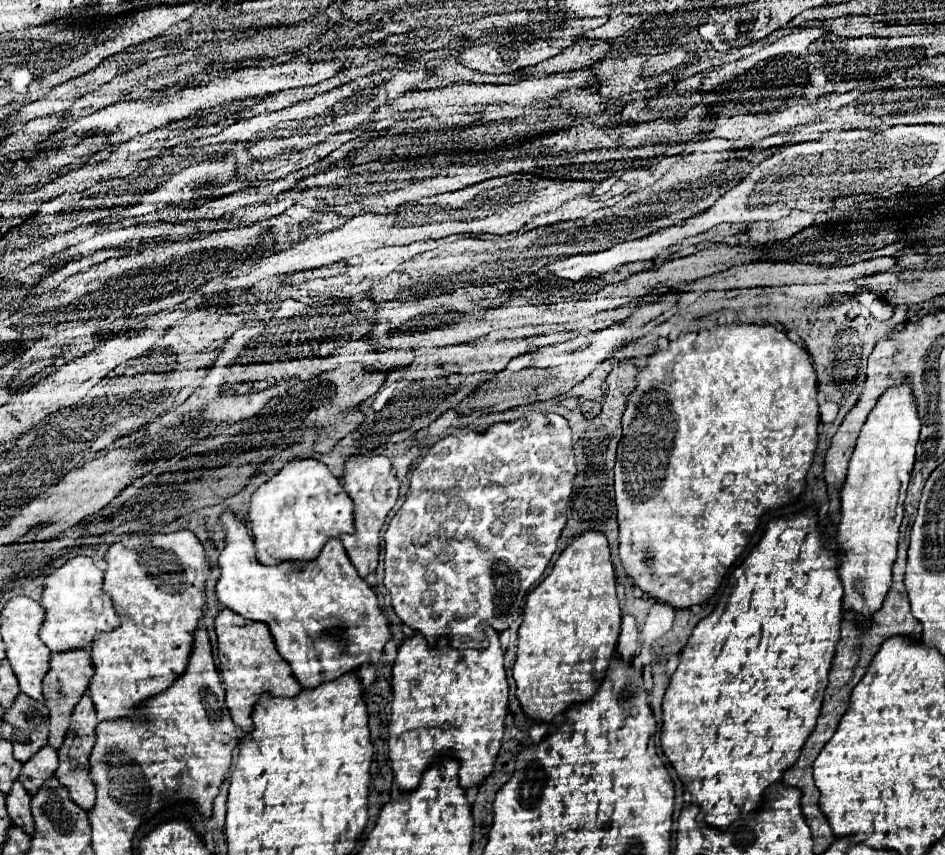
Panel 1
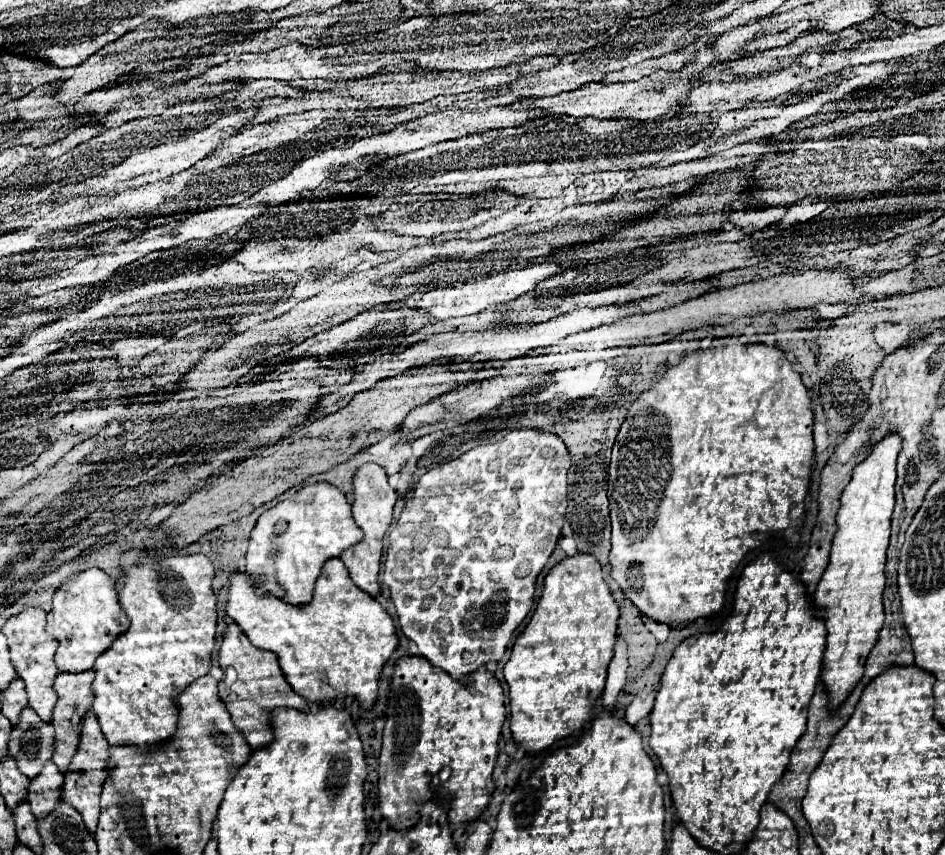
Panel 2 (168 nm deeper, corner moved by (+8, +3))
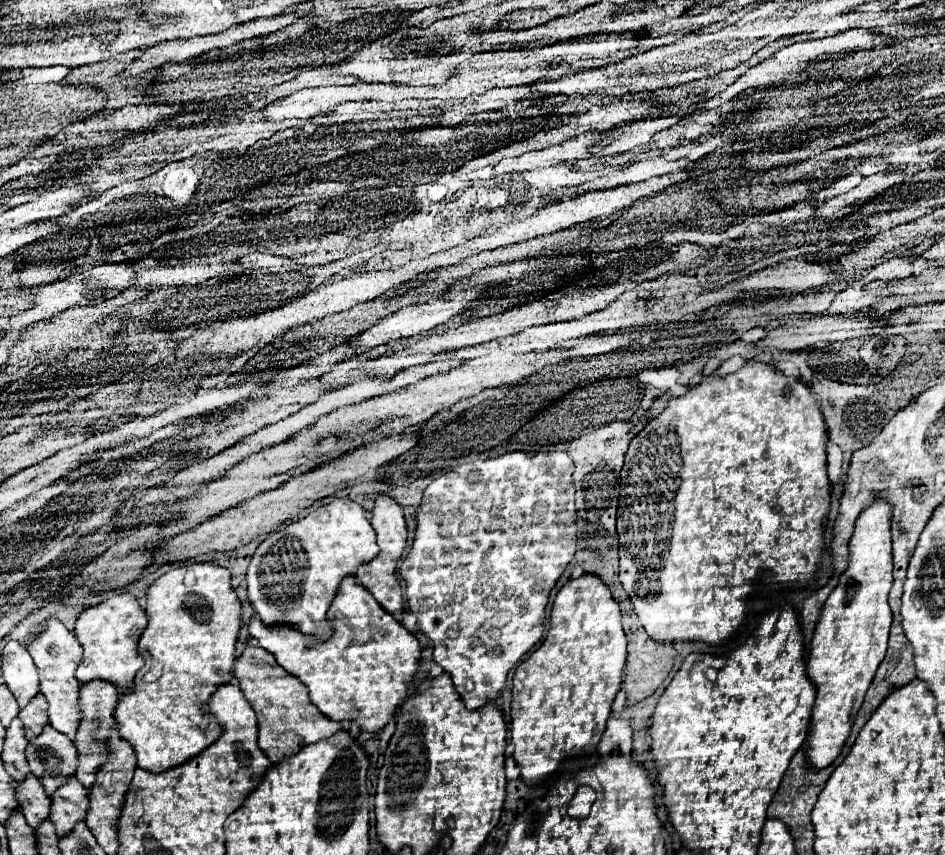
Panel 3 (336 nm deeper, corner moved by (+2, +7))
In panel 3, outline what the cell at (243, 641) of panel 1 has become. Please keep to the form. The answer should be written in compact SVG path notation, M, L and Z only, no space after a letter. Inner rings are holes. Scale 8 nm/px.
M245 644L243 654L237 658L233 674L239 682L239 688L259 720L259 748L275 764L281 758L293 756L301 746L313 744L319 738L329 738L343 726L329 720L315 708L307 696L307 688L289 672L285 672L275 656L259 646Z

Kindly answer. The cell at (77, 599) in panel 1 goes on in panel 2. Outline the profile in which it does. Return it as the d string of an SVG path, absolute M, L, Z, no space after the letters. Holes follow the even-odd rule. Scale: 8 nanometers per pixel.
M89 568L61 590L55 592L53 610L47 614L47 632L59 640L59 652L55 664L61 672L85 672L93 670L97 656L111 648L113 640L129 630L129 618L119 606L115 582L99 568Z

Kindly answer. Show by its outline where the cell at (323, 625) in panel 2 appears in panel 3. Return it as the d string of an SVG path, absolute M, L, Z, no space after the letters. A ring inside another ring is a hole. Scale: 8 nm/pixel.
M345 576L341 580L337 594L329 606L327 622L333 626L333 634L329 640L303 634L299 628L293 628L291 624L263 624L259 616L249 618L249 632L257 640L261 648L271 652L279 666L283 666L289 674L299 678L307 690L311 702L331 720L355 720L361 730L375 734L389 722L395 708L401 704L401 700L407 696L407 686L417 670L417 660L421 656L421 646L417 638L389 612L385 612L379 602L361 586L357 584L355 576Z

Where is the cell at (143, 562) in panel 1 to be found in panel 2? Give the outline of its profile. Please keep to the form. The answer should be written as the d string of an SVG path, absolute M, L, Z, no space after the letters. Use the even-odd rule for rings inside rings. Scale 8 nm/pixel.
M143 550L125 552L121 556L121 566L125 584L117 588L117 594L121 608L131 618L131 626L127 634L119 636L115 644L95 662L97 678L93 684L93 712L109 744L153 750L175 736L179 720L179 694L199 676L205 676L211 670L211 654L215 650L217 636L217 598L211 586L215 568L203 554L161 556L159 552L155 552L153 556L149 556L149 552Z

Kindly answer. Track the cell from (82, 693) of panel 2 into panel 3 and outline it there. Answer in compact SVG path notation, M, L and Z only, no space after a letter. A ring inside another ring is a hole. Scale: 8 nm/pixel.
M91 680L89 684L81 684L81 692L79 692L79 704L81 704L81 724L75 732L75 748L77 748L77 760L79 760L79 766L77 766L77 772L75 772L75 778L81 780L81 784L85 788L91 788L93 786L93 774L97 772L97 768L101 764L105 764L107 760L107 752L105 752L105 740L109 738L109 732L111 728L115 728L115 720L113 720L113 710L115 710L115 704L119 702L119 690L115 684L109 684L105 680Z

